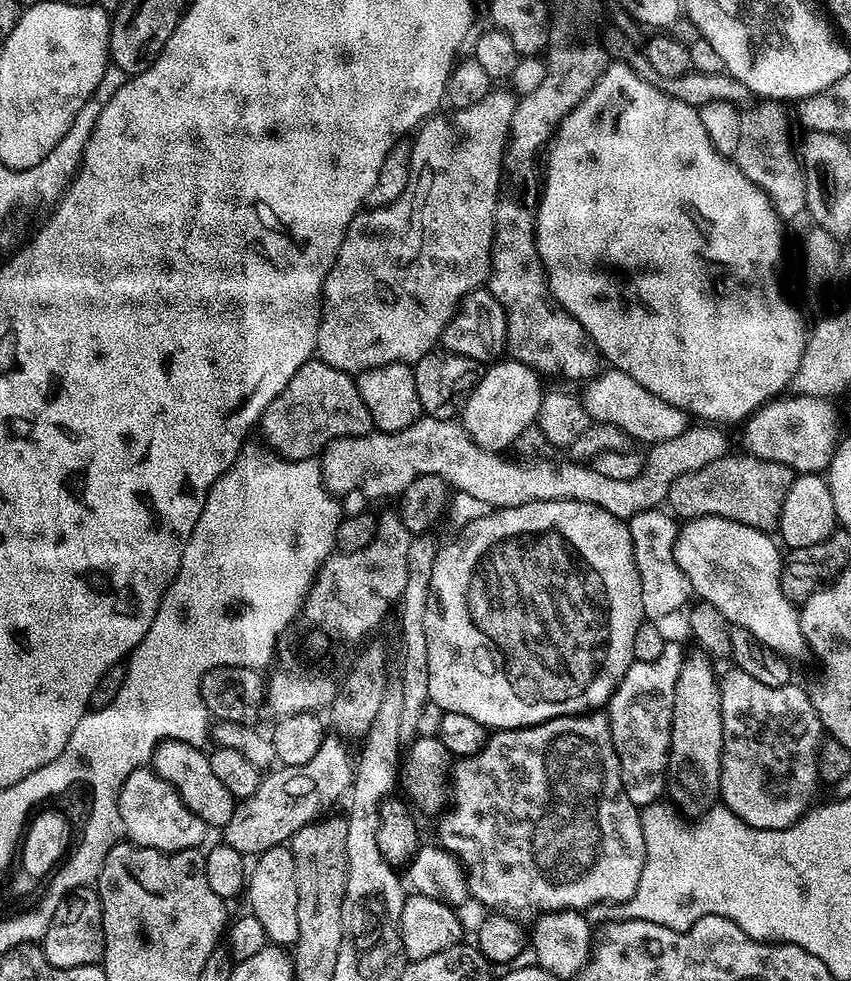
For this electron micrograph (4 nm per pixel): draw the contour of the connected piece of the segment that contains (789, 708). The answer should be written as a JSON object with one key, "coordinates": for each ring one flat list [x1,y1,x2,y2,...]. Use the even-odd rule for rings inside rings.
{"coordinates":[[741,668,729,669,719,677,724,727,719,799,752,828,791,828,808,811,818,785,820,719,799,683,775,688,750,678]]}

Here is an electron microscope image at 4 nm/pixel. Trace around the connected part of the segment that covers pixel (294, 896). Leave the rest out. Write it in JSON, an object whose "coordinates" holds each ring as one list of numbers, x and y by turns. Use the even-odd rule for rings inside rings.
{"coordinates":[[291,847,271,848,255,857,246,881,247,896,252,907,250,914,262,922,262,930,266,930,269,941,276,946,295,945,298,938,298,890]]}

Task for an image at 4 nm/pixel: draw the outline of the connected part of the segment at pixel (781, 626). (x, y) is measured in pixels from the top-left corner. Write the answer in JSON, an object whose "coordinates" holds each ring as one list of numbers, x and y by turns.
{"coordinates":[[699,516,697,520,685,520,679,525,674,542,674,562,678,562,678,566,682,566,682,574,690,578,693,593,703,603,714,606,714,610,722,610,729,625,742,626,750,630,750,634,754,634,754,638,758,638,758,642,762,642,770,650,780,653,781,656,795,658,805,655,806,652,800,613,797,605,788,600,780,589,782,552,777,541,772,541,772,538,769,533,742,526,733,520,717,516]]}

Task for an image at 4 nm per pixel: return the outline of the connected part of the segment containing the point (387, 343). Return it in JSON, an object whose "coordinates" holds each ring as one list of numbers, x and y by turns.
{"coordinates":[[493,90,488,92,486,98,482,98,482,102,477,102,475,106,441,111,437,115,428,117,420,125,415,133,416,141,411,141,410,144,414,171,410,182,406,182,406,190,402,190,400,197,384,208,361,210,344,232,344,241,338,250,338,258,326,278,322,293,322,311,315,351,315,355,322,363,334,366,334,370,342,370,349,374,369,372,387,364,412,366,440,344,440,336,446,330,450,318,459,309,466,293,481,287,487,281,488,273,492,271,492,239,496,233,496,202,502,191,504,150,508,147,508,130,512,127,517,103,517,97,511,91]]}

